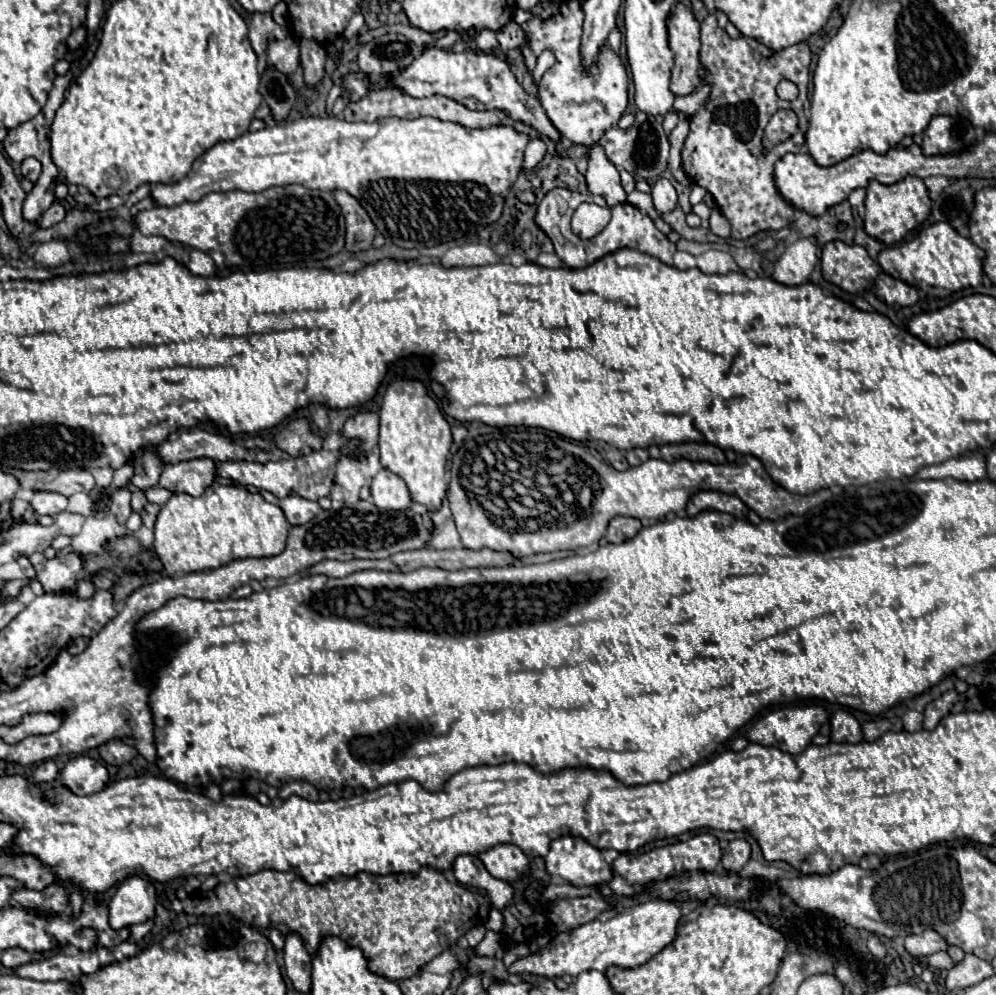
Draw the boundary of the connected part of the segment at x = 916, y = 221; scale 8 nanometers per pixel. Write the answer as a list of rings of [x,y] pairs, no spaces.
[[[907,176],[897,184],[885,186],[879,182],[871,182],[867,186],[867,198],[865,198],[865,232],[873,238],[879,238],[885,244],[899,242],[905,238],[911,230],[915,230],[931,212],[931,200],[927,194],[927,188],[921,178]]]

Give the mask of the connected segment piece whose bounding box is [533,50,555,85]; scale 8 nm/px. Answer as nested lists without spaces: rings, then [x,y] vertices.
[[[544,50],[537,59],[537,64],[533,71],[535,84],[539,85],[544,72],[547,71],[554,63],[555,56],[553,53],[550,50]]]

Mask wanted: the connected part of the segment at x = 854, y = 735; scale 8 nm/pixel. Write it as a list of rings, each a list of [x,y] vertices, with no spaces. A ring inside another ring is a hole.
[[[839,710],[831,716],[831,740],[833,742],[847,742],[859,744],[863,740],[859,722],[845,710]]]

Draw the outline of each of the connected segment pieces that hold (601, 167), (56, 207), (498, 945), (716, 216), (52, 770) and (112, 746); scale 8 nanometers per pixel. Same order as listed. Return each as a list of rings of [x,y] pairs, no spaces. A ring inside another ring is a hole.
[[[589,158],[589,168],[585,172],[587,186],[591,194],[599,194],[607,200],[607,206],[625,202],[627,194],[621,188],[619,170],[607,158]]]
[[[55,201],[55,204],[43,212],[41,220],[39,220],[39,228],[51,228],[55,224],[59,224],[61,220],[65,218],[65,208],[58,201]]]
[[[487,931],[484,939],[474,948],[474,954],[477,956],[495,956],[502,958],[502,940],[501,934],[494,931]]]
[[[713,208],[711,210],[711,218],[709,218],[709,230],[721,238],[729,238],[729,222],[727,218],[721,214],[719,208]]]
[[[47,760],[47,762],[41,762],[37,768],[35,768],[35,772],[33,772],[33,776],[31,776],[31,780],[33,782],[37,782],[37,784],[45,784],[45,782],[53,782],[55,778],[57,778],[57,764],[55,762],[51,762],[51,760]]]
[[[121,738],[109,740],[109,742],[101,744],[97,750],[99,750],[101,758],[111,766],[123,766],[125,762],[131,762],[133,758],[137,758],[137,748],[127,746]]]

